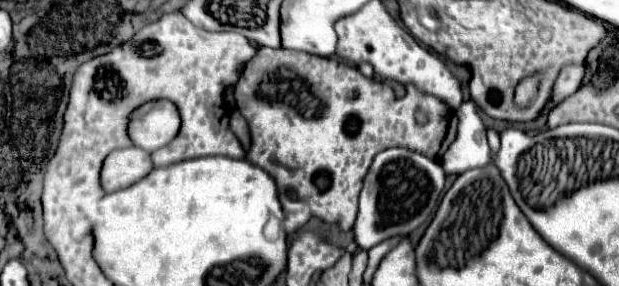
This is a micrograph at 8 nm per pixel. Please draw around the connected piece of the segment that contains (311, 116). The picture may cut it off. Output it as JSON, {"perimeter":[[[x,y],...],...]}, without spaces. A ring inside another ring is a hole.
{"perimeter":[[[259,47],[257,55],[249,61],[249,65],[245,67],[243,71],[243,77],[241,81],[235,85],[235,97],[237,97],[237,105],[241,109],[241,115],[247,119],[249,123],[249,129],[251,129],[251,149],[247,153],[247,159],[259,167],[263,167],[275,181],[277,181],[277,187],[279,187],[279,199],[281,199],[281,205],[283,205],[283,211],[285,211],[285,231],[287,233],[295,233],[297,229],[301,229],[311,217],[319,217],[321,221],[325,223],[339,223],[339,227],[343,231],[351,231],[353,223],[355,223],[355,215],[357,215],[357,199],[359,199],[359,193],[361,193],[361,187],[363,187],[363,177],[367,175],[367,169],[373,161],[373,157],[383,151],[383,149],[389,149],[389,147],[407,147],[407,149],[413,149],[417,153],[423,153],[423,155],[429,155],[433,159],[441,159],[443,155],[443,141],[449,133],[449,145],[453,143],[455,139],[455,111],[445,105],[443,101],[439,101],[437,97],[433,95],[425,95],[423,91],[417,91],[417,87],[413,85],[405,85],[405,95],[401,99],[395,97],[393,93],[393,87],[387,85],[387,83],[381,83],[381,81],[375,81],[375,79],[367,79],[359,73],[359,69],[351,67],[351,65],[345,65],[345,63],[339,63],[335,59],[325,59],[325,57],[317,57],[317,55],[309,55],[309,53],[301,53],[301,51],[289,51],[289,49],[269,49],[269,47]],[[417,109],[419,113],[425,117],[425,121],[421,123],[421,119],[417,119]],[[363,127],[363,133],[357,133],[357,129]],[[323,175],[327,179],[327,187],[325,189],[319,189],[315,185],[315,179]]]}

